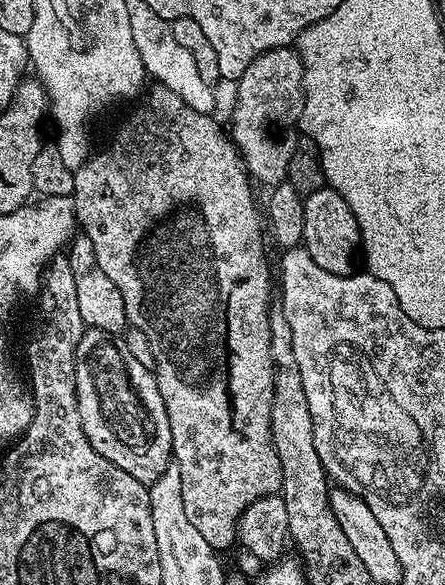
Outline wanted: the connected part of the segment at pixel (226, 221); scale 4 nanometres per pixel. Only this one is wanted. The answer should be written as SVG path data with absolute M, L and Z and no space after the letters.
M161 84L149 87L140 102L140 109L121 126L120 133L116 136L117 144L112 144L101 152L100 149L93 151L88 161L75 169L72 204L76 207L79 231L88 236L90 242L94 242L94 258L98 258L98 266L102 266L103 272L110 277L110 282L118 286L118 294L122 294L129 325L146 332L150 349L154 352L154 375L162 394L162 402L166 406L166 418L170 422L172 459L178 466L178 474L182 474L182 502L186 505L186 515L212 548L223 550L237 543L236 524L246 506L263 496L277 495L282 482L282 466L278 462L270 430L274 368L270 354L272 335L268 325L268 299L272 292L274 296L274 288L273 285L272 288L268 285L268 268L264 265L266 232L262 227L261 209L260 212L256 209L256 200L252 197L254 184L240 157L240 149L233 144L231 135L225 129L224 132L220 129L219 122L212 120L216 118L209 114L198 114L198 110L186 106L186 102L182 102L182 98L174 94L174 90Z

